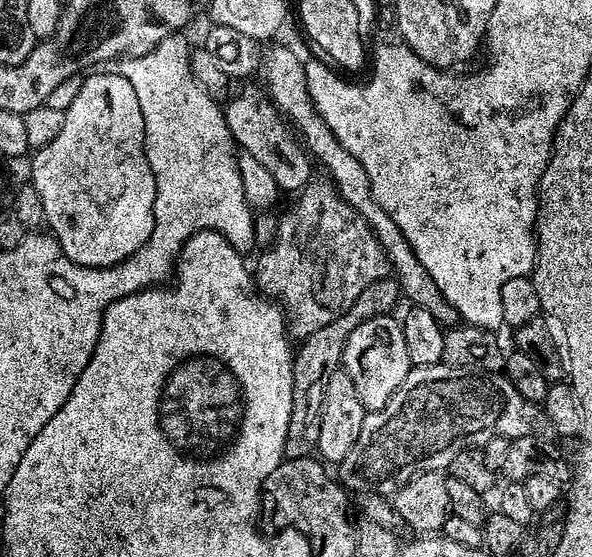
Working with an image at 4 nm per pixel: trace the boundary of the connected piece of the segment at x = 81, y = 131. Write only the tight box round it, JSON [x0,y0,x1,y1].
[28,72,156,270]

